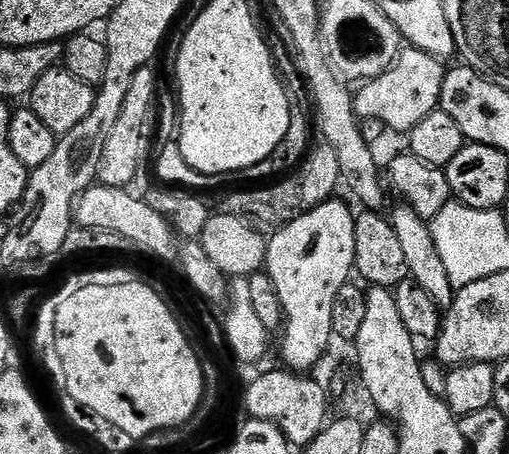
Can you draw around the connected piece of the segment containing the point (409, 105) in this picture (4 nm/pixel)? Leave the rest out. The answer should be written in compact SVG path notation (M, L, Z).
M405 46L398 57L376 79L367 80L355 92L354 102L356 114L361 120L377 119L384 123L385 128L401 133L407 133L422 121L422 117L430 117L430 113L440 106L440 94L442 93L442 81L446 67L443 62L430 53L422 53L422 49Z

